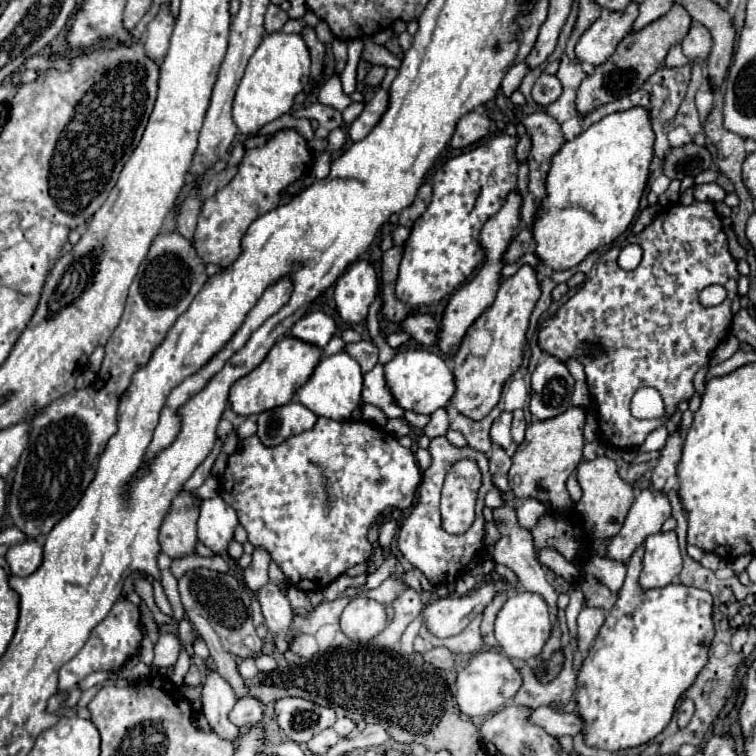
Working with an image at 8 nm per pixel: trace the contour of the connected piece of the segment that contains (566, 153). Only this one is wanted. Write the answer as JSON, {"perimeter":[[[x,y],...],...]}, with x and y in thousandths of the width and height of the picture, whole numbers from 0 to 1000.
{"perimeter":[[[853,142],[808,149],[795,160],[784,163],[761,184],[745,189],[745,194],[729,210],[729,226],[724,229],[724,261],[716,269],[710,279],[710,292],[705,298],[710,337],[721,351],[731,353],[734,358],[755,356],[766,351],[782,332],[798,324],[808,324],[821,308],[829,306],[845,279],[845,266],[858,237],[864,192],[866,176],[861,168],[858,147]]]}

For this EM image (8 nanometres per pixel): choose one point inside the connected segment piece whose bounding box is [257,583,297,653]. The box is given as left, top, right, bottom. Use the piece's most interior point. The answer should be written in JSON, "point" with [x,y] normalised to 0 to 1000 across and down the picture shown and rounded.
{"point":[368,815]}

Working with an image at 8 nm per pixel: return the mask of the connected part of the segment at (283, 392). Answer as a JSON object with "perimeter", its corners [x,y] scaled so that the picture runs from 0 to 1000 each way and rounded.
{"perimeter":[[[377,443],[372,451],[366,451],[358,464],[353,467],[353,472],[348,475],[348,480],[343,485],[337,485],[329,496],[319,499],[303,520],[303,530],[306,530],[306,541],[316,549],[343,549],[351,541],[364,541],[372,536],[385,533],[385,528],[390,525],[396,509],[403,509],[403,504],[409,504],[409,499],[414,496],[414,488],[419,485],[419,478],[425,478],[425,462],[403,454],[393,446]]]}

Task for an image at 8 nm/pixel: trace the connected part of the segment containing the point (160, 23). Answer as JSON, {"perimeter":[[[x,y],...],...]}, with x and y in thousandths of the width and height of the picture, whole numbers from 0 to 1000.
{"perimeter":[[[216,4],[210,17],[205,20],[205,25],[194,36],[194,44],[192,44],[192,52],[189,52],[192,67],[208,83],[216,81],[216,75],[224,65],[224,49],[229,44],[229,30],[231,30],[231,22],[224,12],[224,4]]]}

